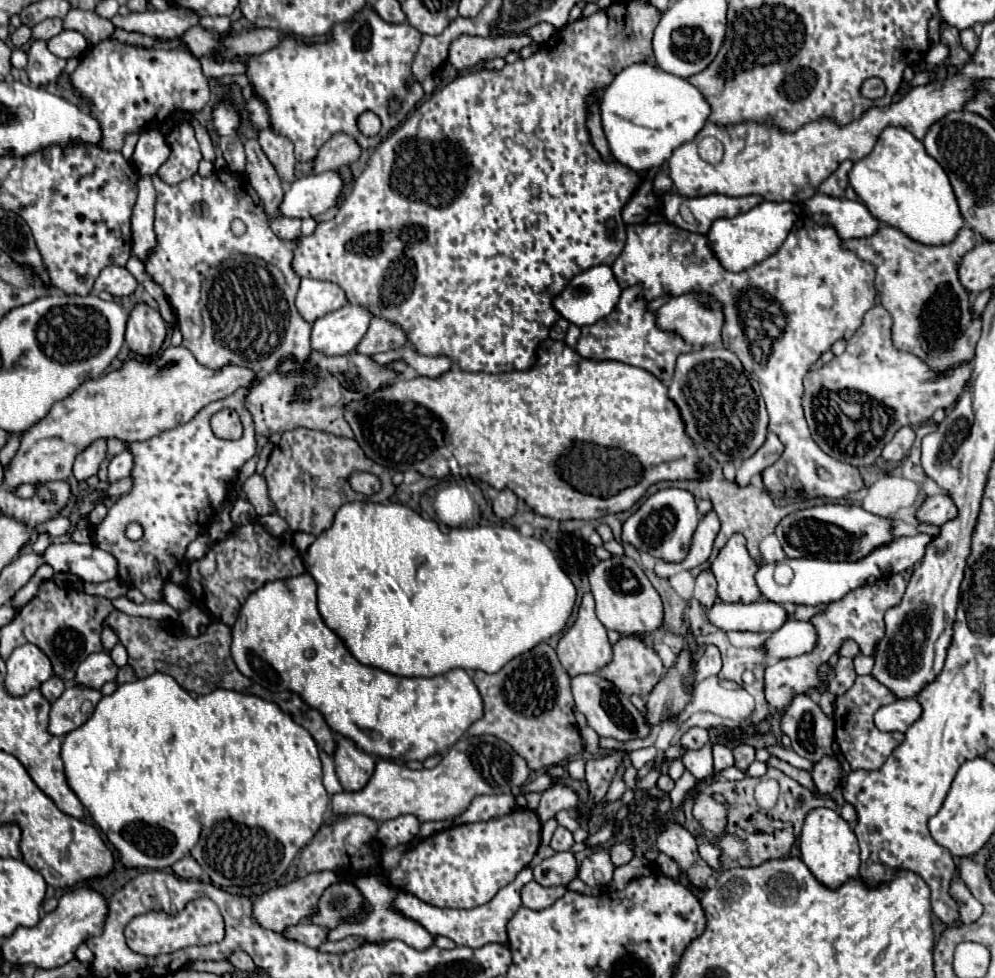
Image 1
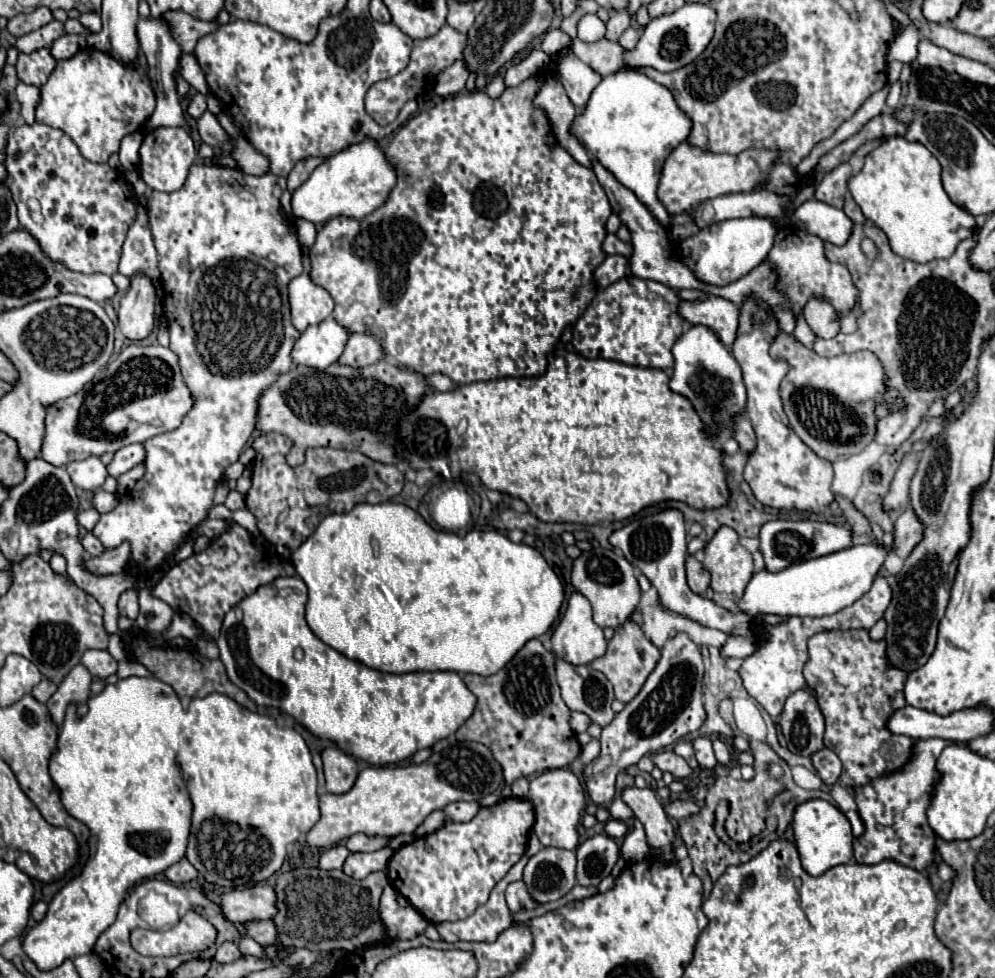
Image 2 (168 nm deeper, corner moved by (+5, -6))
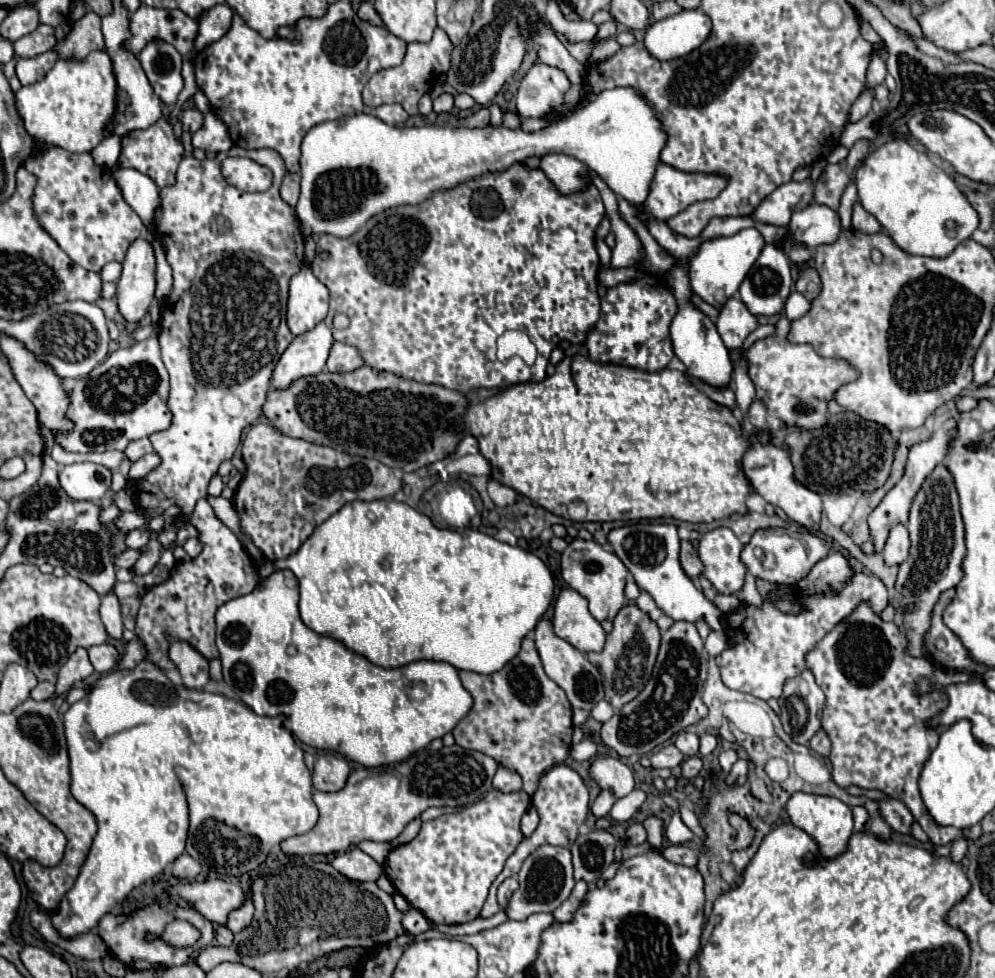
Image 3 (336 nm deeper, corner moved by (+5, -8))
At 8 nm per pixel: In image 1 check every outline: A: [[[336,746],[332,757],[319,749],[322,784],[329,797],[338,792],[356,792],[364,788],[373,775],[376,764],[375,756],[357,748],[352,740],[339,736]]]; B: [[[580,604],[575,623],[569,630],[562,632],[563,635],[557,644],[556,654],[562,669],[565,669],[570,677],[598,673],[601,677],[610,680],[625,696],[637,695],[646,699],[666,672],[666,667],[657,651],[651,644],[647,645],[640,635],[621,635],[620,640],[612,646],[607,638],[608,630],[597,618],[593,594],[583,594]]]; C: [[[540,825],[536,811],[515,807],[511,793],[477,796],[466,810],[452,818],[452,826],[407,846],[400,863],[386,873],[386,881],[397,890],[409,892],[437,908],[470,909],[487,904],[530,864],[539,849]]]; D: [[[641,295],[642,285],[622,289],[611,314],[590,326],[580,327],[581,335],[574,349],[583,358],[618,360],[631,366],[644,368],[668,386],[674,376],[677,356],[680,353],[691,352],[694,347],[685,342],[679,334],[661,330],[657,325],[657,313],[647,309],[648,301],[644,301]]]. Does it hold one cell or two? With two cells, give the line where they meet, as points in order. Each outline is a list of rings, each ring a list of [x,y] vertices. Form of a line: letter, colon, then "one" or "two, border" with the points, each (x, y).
A: two, border (332, 756), (336, 778), (344, 790)
B: two, border (612, 646), (610, 660), (598, 672)
C: two, border (514, 806), (512, 810), (499, 817), (491, 817), (485, 821), (472, 821), (452, 825)
D: one

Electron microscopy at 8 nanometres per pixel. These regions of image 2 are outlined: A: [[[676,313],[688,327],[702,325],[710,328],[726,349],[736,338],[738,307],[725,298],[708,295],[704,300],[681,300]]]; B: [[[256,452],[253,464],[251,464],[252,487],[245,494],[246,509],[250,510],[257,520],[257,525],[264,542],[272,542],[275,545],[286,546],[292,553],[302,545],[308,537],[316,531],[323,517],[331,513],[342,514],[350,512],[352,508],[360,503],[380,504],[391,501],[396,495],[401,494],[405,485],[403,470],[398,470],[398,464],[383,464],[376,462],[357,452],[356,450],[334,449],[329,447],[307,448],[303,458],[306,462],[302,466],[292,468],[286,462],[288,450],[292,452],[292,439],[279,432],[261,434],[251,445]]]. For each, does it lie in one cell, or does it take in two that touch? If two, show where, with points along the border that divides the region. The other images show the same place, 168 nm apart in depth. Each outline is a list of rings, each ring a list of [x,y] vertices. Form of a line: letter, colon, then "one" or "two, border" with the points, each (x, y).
A: one
B: one

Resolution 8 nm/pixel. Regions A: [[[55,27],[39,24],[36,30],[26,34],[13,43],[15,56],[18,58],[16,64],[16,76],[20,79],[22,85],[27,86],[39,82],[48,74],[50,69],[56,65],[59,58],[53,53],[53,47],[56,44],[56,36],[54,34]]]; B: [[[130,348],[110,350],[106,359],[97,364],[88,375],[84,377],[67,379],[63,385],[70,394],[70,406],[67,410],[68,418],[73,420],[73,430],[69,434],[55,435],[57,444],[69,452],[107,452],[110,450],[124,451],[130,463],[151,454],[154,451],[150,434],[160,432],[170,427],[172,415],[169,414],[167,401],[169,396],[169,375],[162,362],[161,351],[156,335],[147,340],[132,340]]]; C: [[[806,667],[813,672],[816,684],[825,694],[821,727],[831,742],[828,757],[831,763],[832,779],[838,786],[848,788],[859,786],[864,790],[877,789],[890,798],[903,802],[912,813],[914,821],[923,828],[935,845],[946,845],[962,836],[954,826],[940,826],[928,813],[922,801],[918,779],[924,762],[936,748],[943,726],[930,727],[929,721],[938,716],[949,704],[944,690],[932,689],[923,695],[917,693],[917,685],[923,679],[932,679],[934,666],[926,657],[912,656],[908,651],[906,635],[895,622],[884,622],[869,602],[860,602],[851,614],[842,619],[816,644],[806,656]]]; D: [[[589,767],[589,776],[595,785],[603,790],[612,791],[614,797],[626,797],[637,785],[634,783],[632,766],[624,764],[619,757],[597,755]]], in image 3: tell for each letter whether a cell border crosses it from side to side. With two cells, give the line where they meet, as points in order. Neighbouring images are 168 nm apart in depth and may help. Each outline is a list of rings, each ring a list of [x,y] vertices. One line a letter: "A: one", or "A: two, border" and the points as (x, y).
A: two, border (52, 50), (39, 53), (33, 57), (20, 57), (18, 59)
B: two, border (148, 437), (144, 436), (134, 439), (122, 450)
C: one
D: one

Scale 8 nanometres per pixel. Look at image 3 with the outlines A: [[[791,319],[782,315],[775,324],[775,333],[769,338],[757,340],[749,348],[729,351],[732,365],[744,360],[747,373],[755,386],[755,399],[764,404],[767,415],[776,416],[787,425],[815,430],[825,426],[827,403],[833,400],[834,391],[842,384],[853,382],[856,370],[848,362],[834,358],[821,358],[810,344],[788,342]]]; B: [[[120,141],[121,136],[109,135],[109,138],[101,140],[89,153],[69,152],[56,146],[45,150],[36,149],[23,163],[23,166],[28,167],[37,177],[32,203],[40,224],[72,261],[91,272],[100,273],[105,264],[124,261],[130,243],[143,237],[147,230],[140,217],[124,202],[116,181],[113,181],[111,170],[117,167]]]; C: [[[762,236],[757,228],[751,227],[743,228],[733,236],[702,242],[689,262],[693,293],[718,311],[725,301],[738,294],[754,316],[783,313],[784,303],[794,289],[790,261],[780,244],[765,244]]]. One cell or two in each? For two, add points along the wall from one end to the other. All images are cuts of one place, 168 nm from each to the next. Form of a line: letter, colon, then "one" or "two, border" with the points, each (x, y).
A: one
B: two, border (89, 153), (98, 165), (110, 170)
C: two, border (765, 244), (739, 285), (738, 293)

